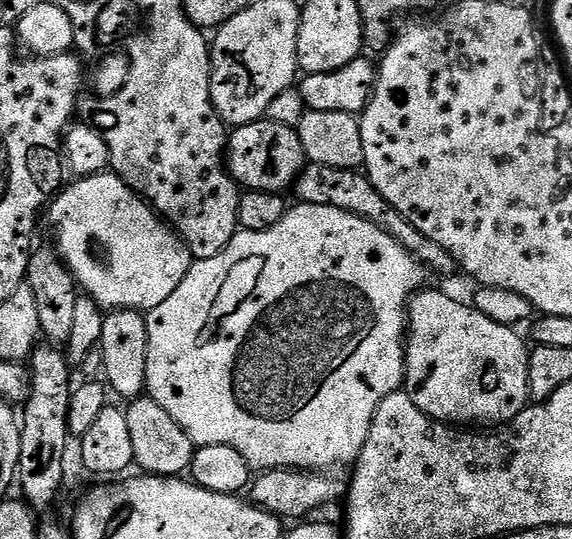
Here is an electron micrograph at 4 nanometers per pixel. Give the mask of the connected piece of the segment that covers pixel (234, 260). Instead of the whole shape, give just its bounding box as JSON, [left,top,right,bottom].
[146,203,425,471]

